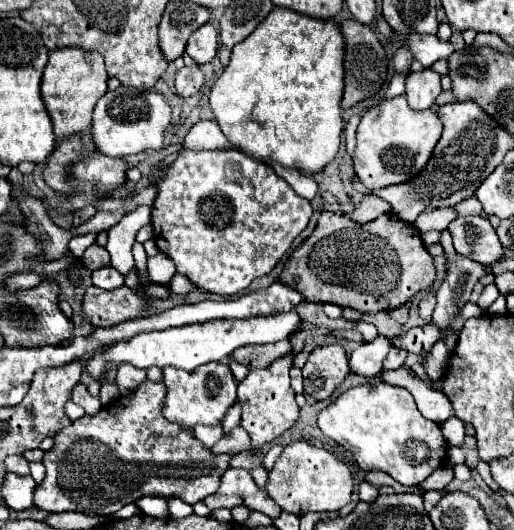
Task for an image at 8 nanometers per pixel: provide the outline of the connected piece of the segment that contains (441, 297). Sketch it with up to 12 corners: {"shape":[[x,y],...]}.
{"shape":[[449,231],[439,243],[449,263],[437,291],[433,321],[447,325],[487,275],[481,263],[457,255]]}

